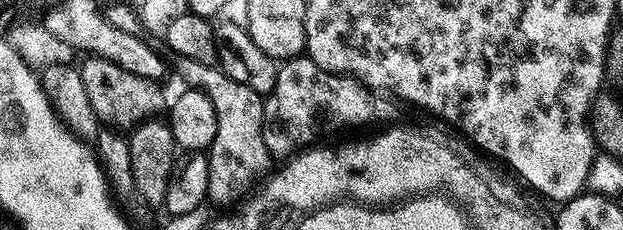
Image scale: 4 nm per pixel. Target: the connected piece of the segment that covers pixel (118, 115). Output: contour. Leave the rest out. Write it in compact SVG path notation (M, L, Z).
M87 54L84 59L86 60L83 63L77 64L80 81L84 81L88 101L92 101L92 109L96 109L103 124L116 129L133 129L139 123L163 114L168 95L166 99L165 93L158 88L161 86L155 80L136 77L136 73L128 73L128 69L120 69L120 65L96 54Z

